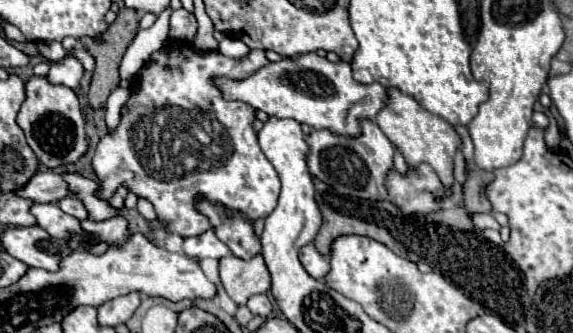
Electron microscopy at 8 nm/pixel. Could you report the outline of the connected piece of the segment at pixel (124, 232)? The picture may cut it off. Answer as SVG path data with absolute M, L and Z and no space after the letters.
M116 215L112 219L106 221L80 221L80 225L84 225L84 231L88 233L96 233L102 241L112 243L112 241L128 241L130 231L128 231L128 221L122 215Z

